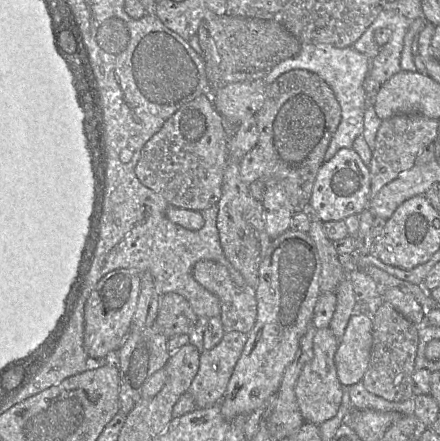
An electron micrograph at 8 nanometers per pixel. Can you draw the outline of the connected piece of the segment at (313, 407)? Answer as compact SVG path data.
M329 327L315 331L312 358L303 367L295 384L297 405L305 422L319 425L333 418L338 412L344 391L334 365L334 355L338 344L338 339Z

